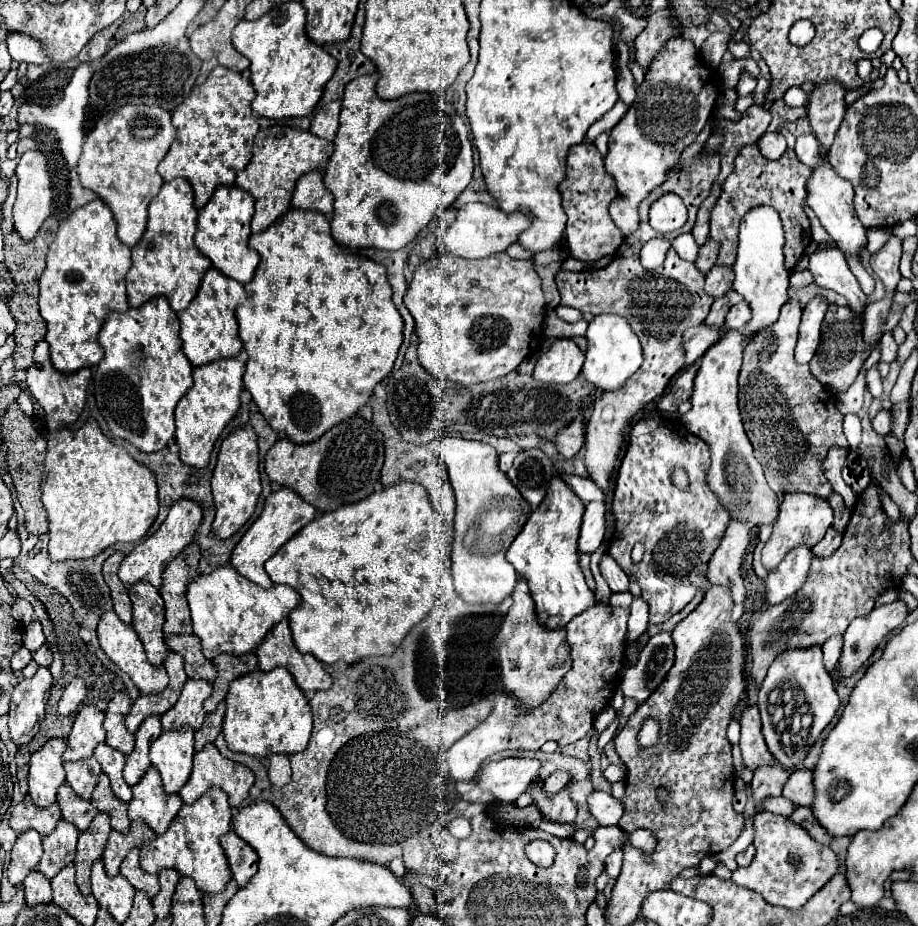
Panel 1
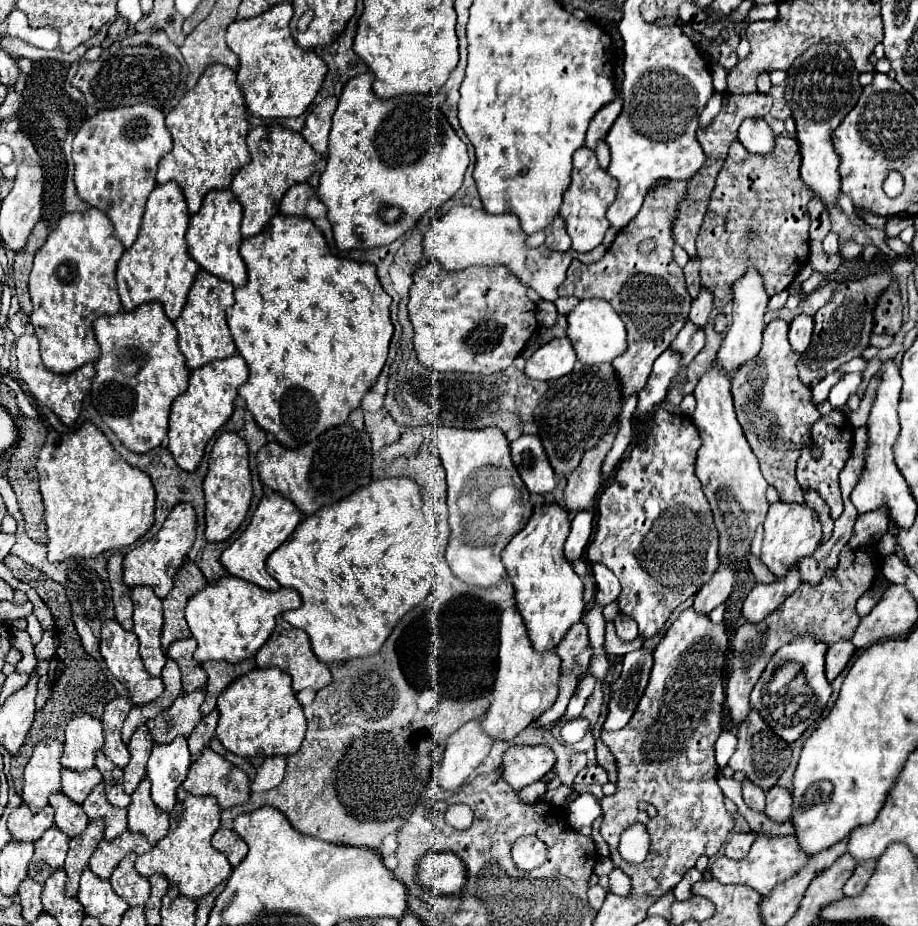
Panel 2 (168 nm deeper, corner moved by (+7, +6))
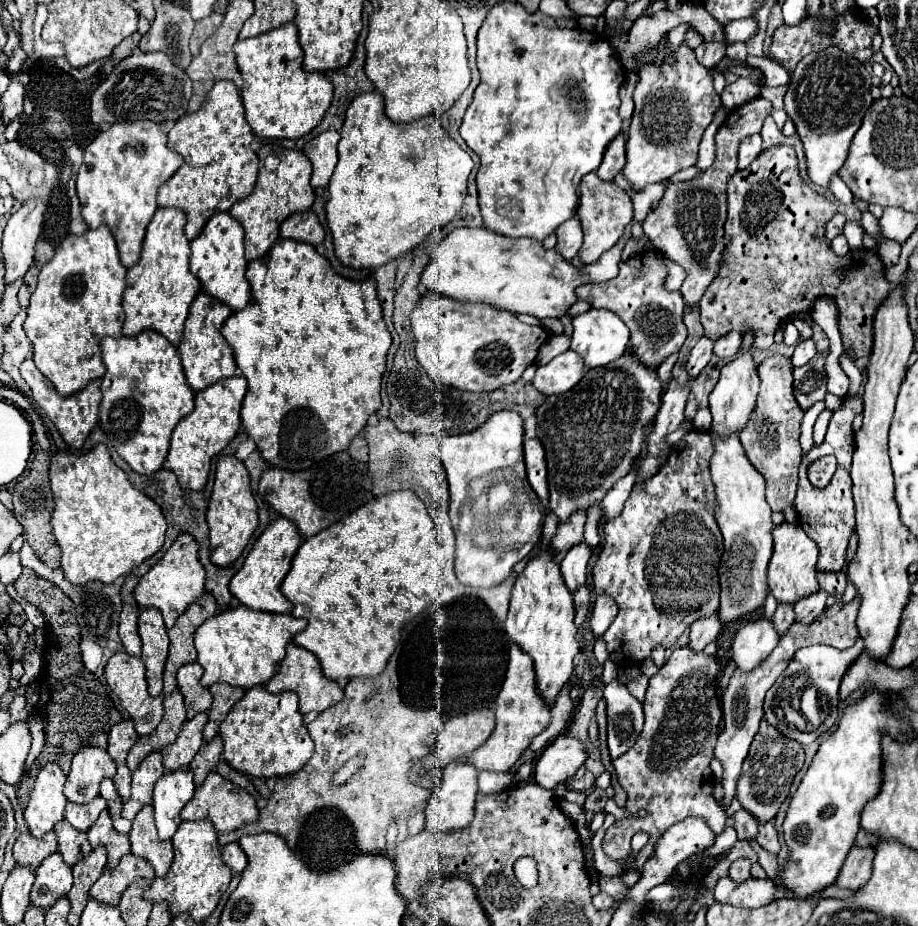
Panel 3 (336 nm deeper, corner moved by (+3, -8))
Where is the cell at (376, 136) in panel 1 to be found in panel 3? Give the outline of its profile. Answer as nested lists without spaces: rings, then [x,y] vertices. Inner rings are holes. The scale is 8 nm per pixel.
[[[371,91],[371,93],[363,93],[359,97],[355,97],[345,113],[345,123],[341,127],[341,141],[339,141],[339,161],[335,165],[335,171],[333,171],[333,177],[329,181],[329,193],[331,193],[331,199],[327,201],[325,205],[325,211],[327,211],[327,225],[333,233],[333,245],[335,245],[335,255],[337,259],[347,265],[347,267],[353,267],[353,269],[367,269],[367,267],[379,267],[379,265],[385,265],[389,263],[391,259],[397,259],[399,255],[415,249],[419,243],[423,243],[423,239],[433,231],[433,229],[439,229],[443,225],[447,225],[461,209],[463,205],[463,199],[467,195],[467,177],[471,173],[471,167],[473,167],[473,161],[471,157],[445,133],[445,129],[439,125],[439,119],[429,115],[429,117],[423,117],[423,119],[417,119],[413,123],[393,123],[391,119],[385,117],[383,113],[383,97],[377,93],[377,91]]]

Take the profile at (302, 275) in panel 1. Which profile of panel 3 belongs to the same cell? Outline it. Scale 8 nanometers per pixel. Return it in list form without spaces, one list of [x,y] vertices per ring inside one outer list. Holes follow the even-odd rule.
[[[279,239],[275,243],[275,247],[271,247],[271,251],[267,251],[267,255],[263,259],[255,259],[247,265],[247,281],[249,281],[251,293],[253,293],[251,303],[243,311],[233,313],[227,319],[227,323],[221,327],[221,335],[227,339],[227,343],[233,349],[235,363],[237,363],[241,375],[249,383],[249,391],[247,391],[247,395],[243,399],[243,407],[241,407],[241,423],[243,423],[247,435],[255,441],[261,457],[269,465],[287,469],[287,471],[303,471],[303,469],[309,469],[313,465],[313,461],[321,461],[333,453],[345,451],[349,447],[351,439],[363,431],[369,415],[373,415],[381,407],[379,389],[381,389],[381,375],[385,371],[385,355],[391,345],[391,335],[387,331],[387,325],[381,315],[379,299],[375,295],[375,281],[367,279],[367,281],[355,283],[355,281],[349,281],[349,279],[337,275],[331,269],[331,265],[327,263],[327,259],[323,255],[319,255],[315,251],[315,247],[311,247],[307,243],[295,243],[293,239]]]

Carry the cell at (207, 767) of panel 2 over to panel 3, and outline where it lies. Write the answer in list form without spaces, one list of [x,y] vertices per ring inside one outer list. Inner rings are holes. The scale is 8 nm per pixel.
[[[213,771],[211,775],[207,775],[205,783],[195,791],[195,797],[183,807],[181,819],[183,821],[207,819],[213,823],[217,833],[231,833],[247,823],[255,823],[259,819],[259,811],[255,799],[247,791],[243,791],[241,787],[237,789],[233,783],[227,783],[227,779],[223,779],[219,773]]]

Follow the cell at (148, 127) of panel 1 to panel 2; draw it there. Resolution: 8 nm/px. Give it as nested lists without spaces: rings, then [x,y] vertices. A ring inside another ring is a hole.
[[[127,105],[105,109],[87,119],[73,139],[75,187],[79,197],[105,211],[111,219],[115,237],[129,249],[141,229],[145,201],[157,187],[157,163],[171,151],[171,135],[165,127],[165,115],[151,105]]]

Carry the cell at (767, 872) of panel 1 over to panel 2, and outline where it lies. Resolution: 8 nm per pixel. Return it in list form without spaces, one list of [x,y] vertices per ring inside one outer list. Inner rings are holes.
[[[755,833],[755,843],[751,845],[751,851],[747,857],[743,857],[739,861],[733,861],[729,857],[717,857],[711,863],[711,871],[713,871],[713,877],[725,885],[729,885],[729,883],[749,885],[749,887],[757,889],[761,895],[767,895],[775,889],[775,885],[795,877],[809,861],[811,861],[811,855],[799,847],[799,841],[795,837],[791,837],[791,835],[775,837],[775,835]]]

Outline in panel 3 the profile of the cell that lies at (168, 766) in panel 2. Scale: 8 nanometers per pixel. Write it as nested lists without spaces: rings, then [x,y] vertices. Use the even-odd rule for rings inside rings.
[[[179,769],[165,773],[155,785],[153,807],[155,807],[155,823],[159,831],[159,839],[171,839],[181,823],[181,809],[193,799],[195,785],[189,769]]]

